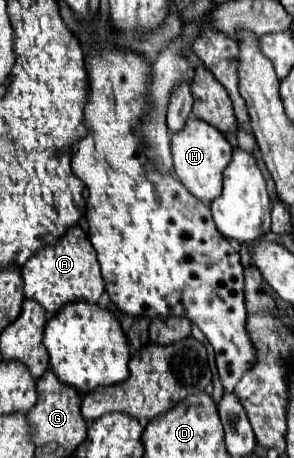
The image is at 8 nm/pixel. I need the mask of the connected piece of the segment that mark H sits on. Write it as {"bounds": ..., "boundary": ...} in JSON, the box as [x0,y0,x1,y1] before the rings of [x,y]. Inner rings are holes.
{"bounds":[172,117,232,201],"boundary":[[[190,117],[186,125],[172,137],[172,159],[176,177],[182,185],[200,201],[212,201],[222,193],[222,171],[232,159],[232,147],[226,141],[224,133],[212,127],[210,123]]]}

